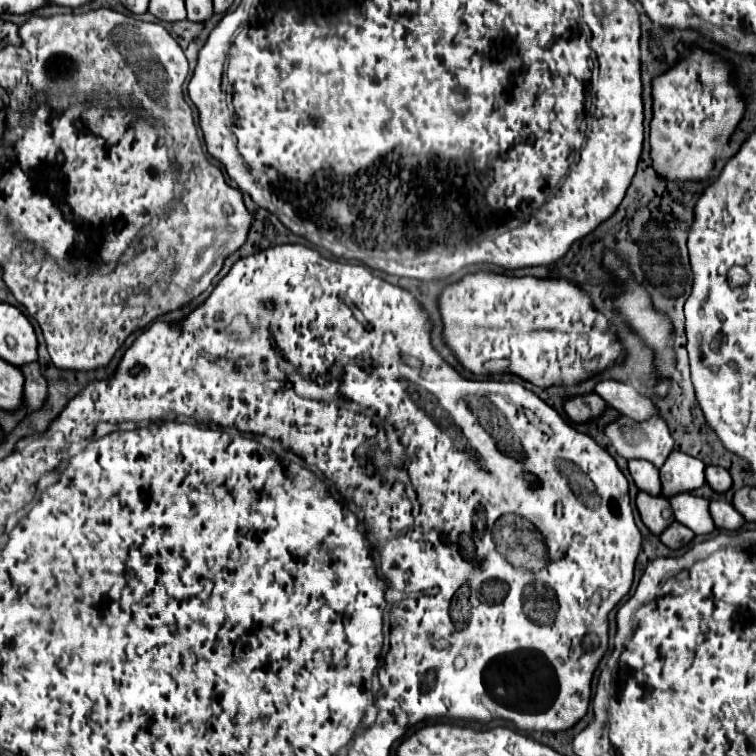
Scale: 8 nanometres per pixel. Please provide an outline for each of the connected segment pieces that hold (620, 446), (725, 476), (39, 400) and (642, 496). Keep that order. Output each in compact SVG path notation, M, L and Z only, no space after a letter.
M619 417L605 427L605 435L621 457L645 459L655 467L661 467L675 447L663 417L653 417L641 425L627 417Z
M707 467L705 477L707 477L707 483L711 485L711 489L717 493L725 493L731 489L731 483L733 483L731 475L723 467Z
M29 363L21 367L21 371L25 375L25 405L37 411L43 407L43 401L47 397L47 381L41 375L39 363Z
M639 493L637 495L637 509L639 509L639 515L643 519L643 523L647 525L647 529L653 533L653 535L659 535L663 533L669 523L673 523L673 519L663 519L663 509L669 507L669 501L665 497L653 497L649 493Z

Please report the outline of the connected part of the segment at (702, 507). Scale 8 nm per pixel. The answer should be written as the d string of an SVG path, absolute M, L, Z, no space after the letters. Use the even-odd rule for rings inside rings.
M679 493L669 499L673 507L675 521L689 527L695 535L707 535L715 529L709 513L709 499L697 497L693 493Z

